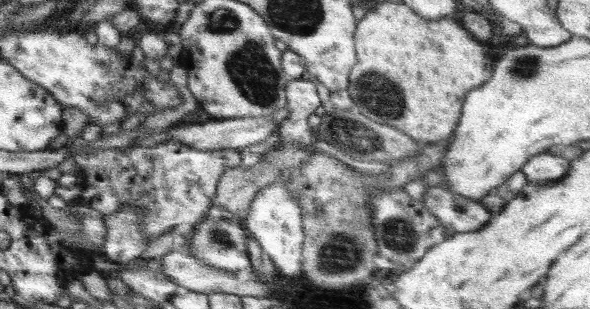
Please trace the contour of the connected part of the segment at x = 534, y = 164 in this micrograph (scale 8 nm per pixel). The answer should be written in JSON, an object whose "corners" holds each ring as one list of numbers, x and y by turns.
{"corners":[[542,152,532,156,521,167,521,172,526,176,527,183,532,185,550,185,552,181,562,179,570,169,570,160,552,154,552,152]]}

